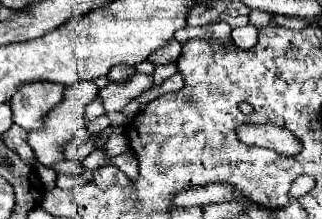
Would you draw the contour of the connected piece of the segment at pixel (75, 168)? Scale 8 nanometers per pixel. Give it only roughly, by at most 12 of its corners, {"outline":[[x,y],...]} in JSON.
{"outline":[[76,161],[52,165],[56,173],[82,175],[84,165]]}

